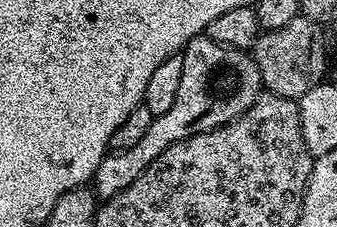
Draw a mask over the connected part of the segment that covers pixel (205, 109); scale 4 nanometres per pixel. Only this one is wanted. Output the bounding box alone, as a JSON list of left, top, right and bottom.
[93,37,264,200]

